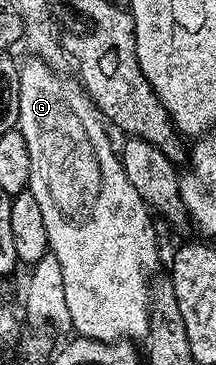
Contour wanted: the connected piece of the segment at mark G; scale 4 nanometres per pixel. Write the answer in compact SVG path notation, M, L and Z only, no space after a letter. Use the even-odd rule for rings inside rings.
M29 58L29 61L24 65L23 63L19 68L19 114L17 115L17 127L16 131L23 134L23 138L27 141L27 150L31 154L31 174L29 175L29 187L28 191L31 194L35 194L35 202L39 202L40 210L43 214L43 226L47 226L47 242L49 243L49 250L51 255L55 258L59 258L59 266L63 270L63 291L67 293L67 310L71 310L71 322L73 323L72 331L76 333L78 337L87 340L101 340L104 344L111 344L114 342L124 341L126 338L133 338L129 336L139 336L139 338L145 338L149 333L149 294L151 291L151 277L158 271L157 268L157 228L153 225L154 217L151 215L151 209L148 204L143 202L143 198L139 198L139 190L135 190L135 186L131 186L131 182L127 182L127 174L123 170L121 165L121 157L118 149L113 148L113 144L109 141L110 129L107 127L107 121L102 116L101 111L93 105L93 100L86 95L84 88L81 87L80 83L76 79L70 78L68 80L65 76L60 76L59 73L53 69L54 65L50 61L43 60L40 58Z

